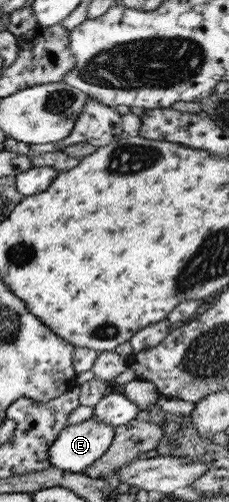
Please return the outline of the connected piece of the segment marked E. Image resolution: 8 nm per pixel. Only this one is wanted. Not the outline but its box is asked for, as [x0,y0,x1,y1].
[49,417,115,473]

